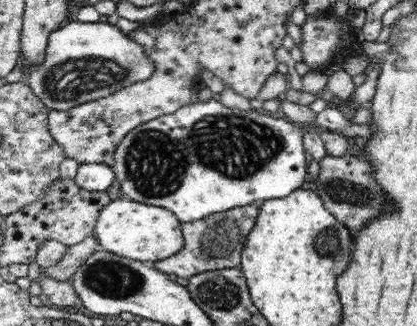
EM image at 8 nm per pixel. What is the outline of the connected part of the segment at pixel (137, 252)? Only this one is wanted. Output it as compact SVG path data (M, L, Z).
M122 198L105 205L94 228L100 249L115 255L145 263L174 256L185 247L181 222L169 210Z

